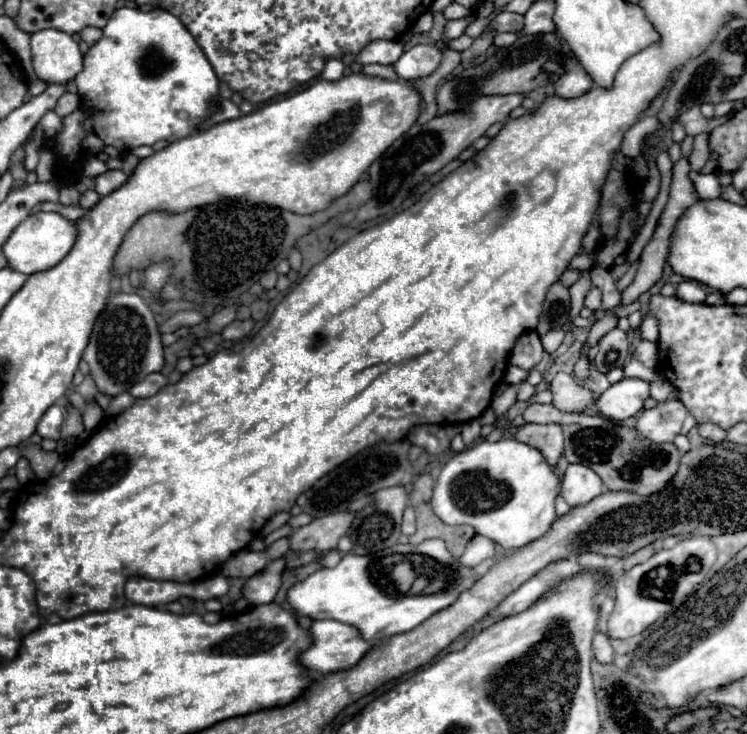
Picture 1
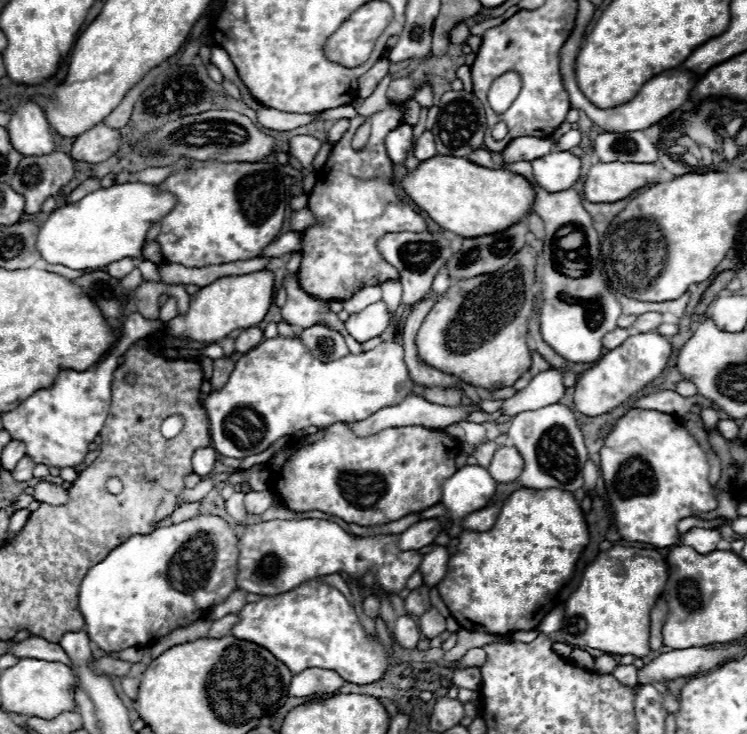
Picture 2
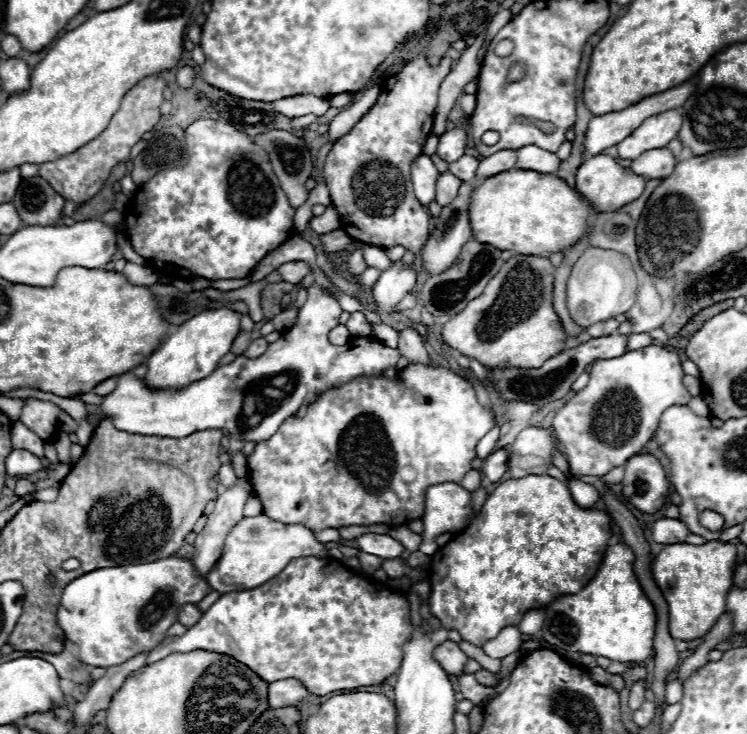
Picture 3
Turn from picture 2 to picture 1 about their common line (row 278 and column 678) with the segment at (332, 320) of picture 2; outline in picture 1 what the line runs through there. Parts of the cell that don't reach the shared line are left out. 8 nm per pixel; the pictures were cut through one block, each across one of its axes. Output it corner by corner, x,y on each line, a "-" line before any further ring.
684,280
676,286
676,296
684,302
692,302
692,304
702,304
706,300
706,292
702,290
702,286
698,282
692,280

